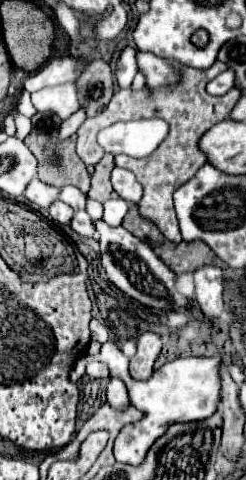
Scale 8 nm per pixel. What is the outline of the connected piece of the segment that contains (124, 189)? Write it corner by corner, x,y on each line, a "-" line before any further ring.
115,167
113,175
111,175
111,183
113,183
113,189
119,193
119,196
127,199
127,201
133,201
137,204
143,197
141,184
138,183
135,175
129,170

